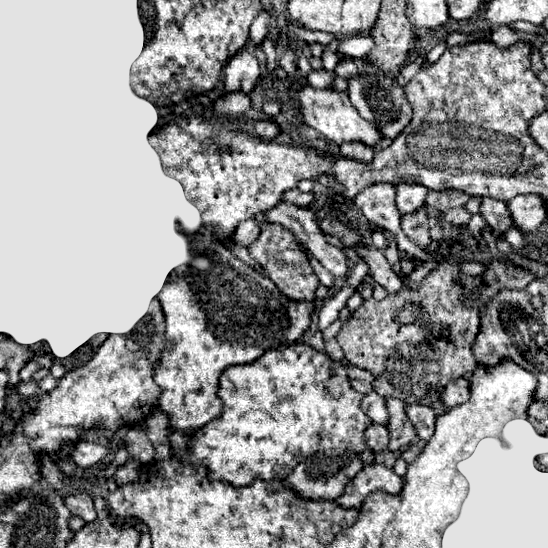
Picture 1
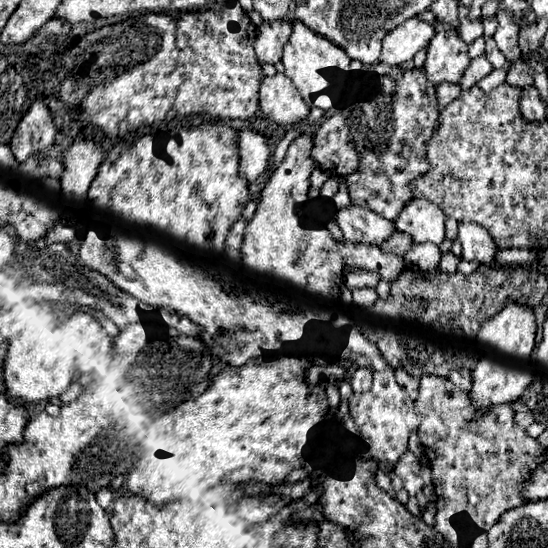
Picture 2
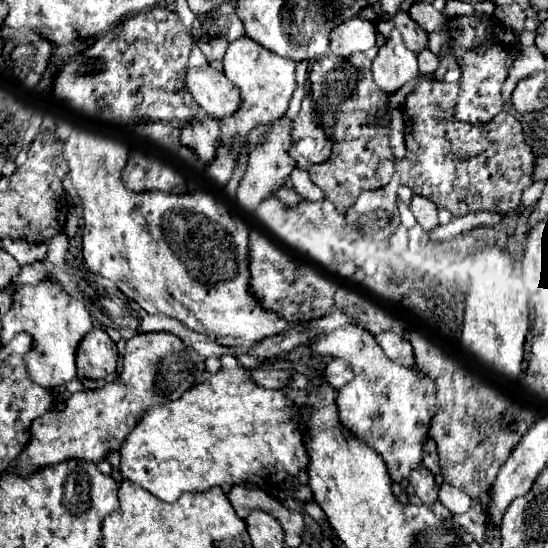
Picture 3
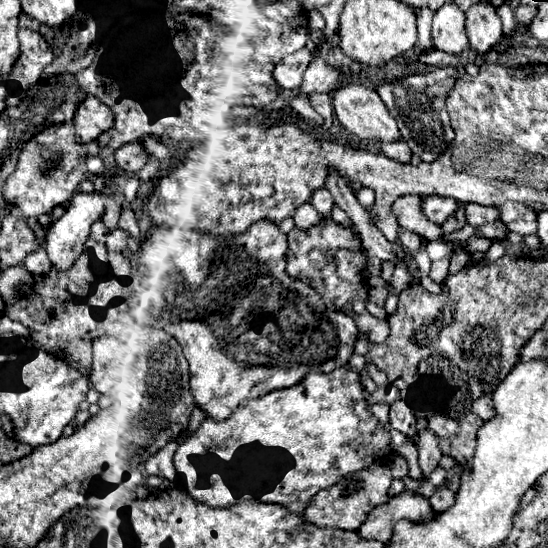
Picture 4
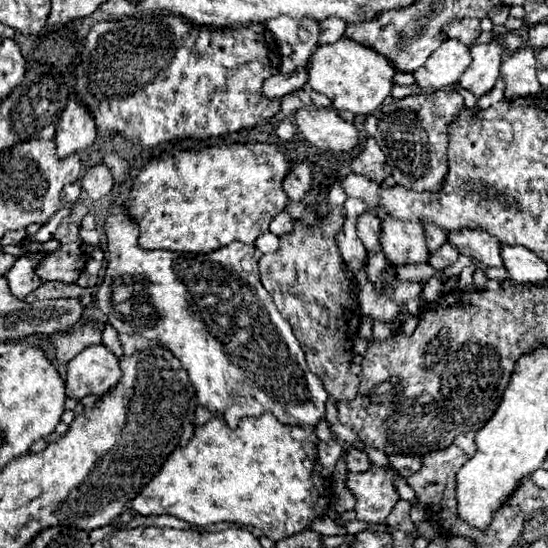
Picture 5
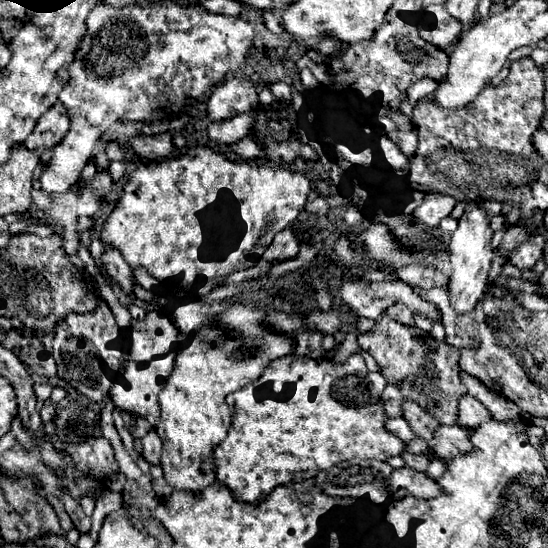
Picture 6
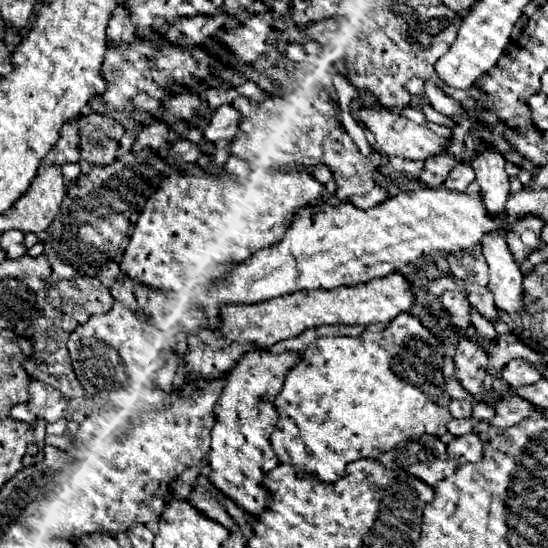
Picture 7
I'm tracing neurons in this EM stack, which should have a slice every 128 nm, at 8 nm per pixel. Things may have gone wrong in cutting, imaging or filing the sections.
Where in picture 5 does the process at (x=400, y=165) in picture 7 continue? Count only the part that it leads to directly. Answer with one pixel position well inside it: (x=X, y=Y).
(x=371, y=162)

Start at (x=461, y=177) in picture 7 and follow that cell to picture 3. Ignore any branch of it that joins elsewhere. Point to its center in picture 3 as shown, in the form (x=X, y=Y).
(x=316, y=224)

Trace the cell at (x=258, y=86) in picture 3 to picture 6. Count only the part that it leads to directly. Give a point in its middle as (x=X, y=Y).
(x=348, y=11)

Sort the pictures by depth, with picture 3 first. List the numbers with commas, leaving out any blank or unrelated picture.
3, 2, 5, 4, 1, 6, 7

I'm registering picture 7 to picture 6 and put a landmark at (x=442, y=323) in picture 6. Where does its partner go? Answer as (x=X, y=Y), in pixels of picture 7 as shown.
(x=486, y=289)

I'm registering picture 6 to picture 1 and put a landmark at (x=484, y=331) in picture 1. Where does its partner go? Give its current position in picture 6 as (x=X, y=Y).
(x=484, y=353)

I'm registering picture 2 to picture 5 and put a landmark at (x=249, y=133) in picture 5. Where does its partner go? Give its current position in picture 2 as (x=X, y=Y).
(x=225, y=122)

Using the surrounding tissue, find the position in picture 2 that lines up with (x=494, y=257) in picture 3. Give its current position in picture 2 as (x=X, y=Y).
(x=532, y=293)

